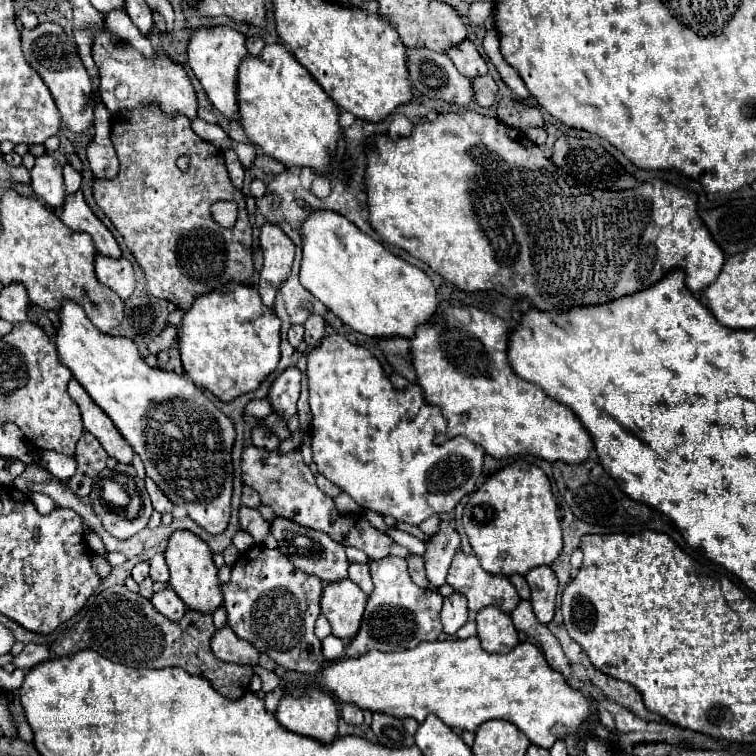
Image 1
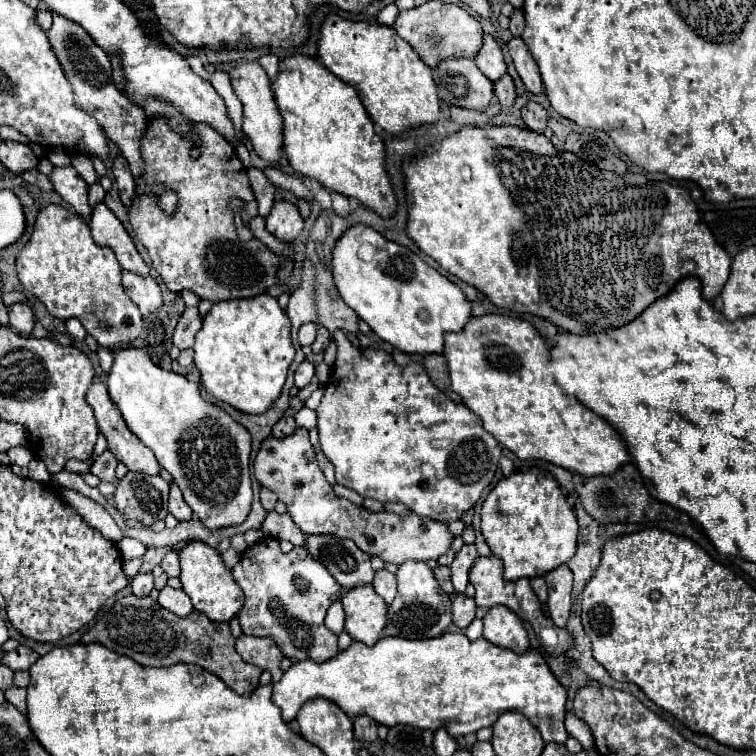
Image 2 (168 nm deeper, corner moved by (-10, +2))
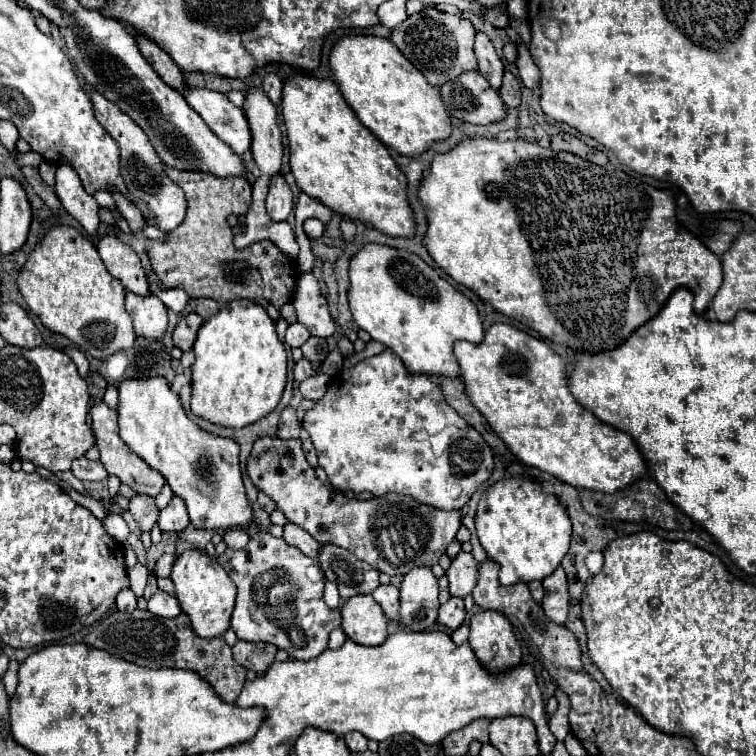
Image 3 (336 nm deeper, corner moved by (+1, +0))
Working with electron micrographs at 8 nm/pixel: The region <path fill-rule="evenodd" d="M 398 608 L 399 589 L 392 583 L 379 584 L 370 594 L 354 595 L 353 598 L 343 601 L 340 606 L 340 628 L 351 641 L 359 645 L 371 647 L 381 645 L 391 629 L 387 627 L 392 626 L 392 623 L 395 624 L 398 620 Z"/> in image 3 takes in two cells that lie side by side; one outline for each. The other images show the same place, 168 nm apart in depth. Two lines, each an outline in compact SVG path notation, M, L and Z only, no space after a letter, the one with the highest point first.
M392 583L379 584L370 594L379 604L385 616L391 620L391 623L395 624L398 620L399 589Z
M371 594L354 595L340 606L341 630L351 641L374 647L388 637L392 626Z

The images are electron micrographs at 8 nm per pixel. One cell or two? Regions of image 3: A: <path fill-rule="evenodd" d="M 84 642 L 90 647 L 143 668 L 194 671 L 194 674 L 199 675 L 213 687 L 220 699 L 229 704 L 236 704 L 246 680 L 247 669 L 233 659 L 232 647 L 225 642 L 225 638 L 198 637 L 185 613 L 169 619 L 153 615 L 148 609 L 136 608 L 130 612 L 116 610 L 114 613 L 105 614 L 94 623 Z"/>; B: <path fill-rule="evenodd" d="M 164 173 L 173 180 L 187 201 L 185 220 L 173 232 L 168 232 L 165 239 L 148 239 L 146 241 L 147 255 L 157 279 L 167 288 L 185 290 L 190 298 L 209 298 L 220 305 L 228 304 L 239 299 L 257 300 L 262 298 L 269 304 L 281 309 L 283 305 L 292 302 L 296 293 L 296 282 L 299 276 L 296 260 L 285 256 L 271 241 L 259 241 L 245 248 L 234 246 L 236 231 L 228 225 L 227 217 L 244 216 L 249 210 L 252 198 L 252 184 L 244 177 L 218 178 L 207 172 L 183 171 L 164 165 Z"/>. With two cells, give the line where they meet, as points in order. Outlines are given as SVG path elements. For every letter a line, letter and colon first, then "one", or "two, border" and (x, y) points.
A: one
B: one

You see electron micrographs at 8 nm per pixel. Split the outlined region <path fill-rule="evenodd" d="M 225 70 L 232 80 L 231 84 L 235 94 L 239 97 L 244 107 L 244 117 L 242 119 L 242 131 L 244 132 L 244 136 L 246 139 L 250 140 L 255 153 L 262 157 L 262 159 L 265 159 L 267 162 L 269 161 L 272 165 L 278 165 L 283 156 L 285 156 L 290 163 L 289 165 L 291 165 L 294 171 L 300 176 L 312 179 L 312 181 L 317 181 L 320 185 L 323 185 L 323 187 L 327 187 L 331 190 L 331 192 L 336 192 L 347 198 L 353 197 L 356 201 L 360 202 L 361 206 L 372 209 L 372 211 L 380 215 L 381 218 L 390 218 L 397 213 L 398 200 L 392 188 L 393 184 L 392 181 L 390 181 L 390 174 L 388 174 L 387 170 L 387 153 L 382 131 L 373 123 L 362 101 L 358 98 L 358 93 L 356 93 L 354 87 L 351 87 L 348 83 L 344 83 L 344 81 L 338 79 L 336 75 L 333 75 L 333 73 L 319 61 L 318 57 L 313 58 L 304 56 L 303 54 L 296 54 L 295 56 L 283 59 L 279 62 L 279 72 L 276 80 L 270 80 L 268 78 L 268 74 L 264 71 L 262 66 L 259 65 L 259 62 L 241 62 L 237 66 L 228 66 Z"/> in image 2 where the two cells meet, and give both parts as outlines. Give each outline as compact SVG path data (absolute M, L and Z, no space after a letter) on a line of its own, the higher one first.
M303 54L279 62L276 80L271 80L278 110L284 122L283 156L300 176L317 181L331 192L354 198L361 206L370 208L381 218L397 213L398 200L387 170L387 153L382 131L375 126L354 87L344 83L323 65L319 58Z
M241 62L237 66L225 69L231 78L233 90L243 104L244 117L242 119L242 131L246 139L250 140L252 147L262 159L269 161L272 165L278 165L283 158L284 132L282 116L278 110L272 82L268 74L259 62Z

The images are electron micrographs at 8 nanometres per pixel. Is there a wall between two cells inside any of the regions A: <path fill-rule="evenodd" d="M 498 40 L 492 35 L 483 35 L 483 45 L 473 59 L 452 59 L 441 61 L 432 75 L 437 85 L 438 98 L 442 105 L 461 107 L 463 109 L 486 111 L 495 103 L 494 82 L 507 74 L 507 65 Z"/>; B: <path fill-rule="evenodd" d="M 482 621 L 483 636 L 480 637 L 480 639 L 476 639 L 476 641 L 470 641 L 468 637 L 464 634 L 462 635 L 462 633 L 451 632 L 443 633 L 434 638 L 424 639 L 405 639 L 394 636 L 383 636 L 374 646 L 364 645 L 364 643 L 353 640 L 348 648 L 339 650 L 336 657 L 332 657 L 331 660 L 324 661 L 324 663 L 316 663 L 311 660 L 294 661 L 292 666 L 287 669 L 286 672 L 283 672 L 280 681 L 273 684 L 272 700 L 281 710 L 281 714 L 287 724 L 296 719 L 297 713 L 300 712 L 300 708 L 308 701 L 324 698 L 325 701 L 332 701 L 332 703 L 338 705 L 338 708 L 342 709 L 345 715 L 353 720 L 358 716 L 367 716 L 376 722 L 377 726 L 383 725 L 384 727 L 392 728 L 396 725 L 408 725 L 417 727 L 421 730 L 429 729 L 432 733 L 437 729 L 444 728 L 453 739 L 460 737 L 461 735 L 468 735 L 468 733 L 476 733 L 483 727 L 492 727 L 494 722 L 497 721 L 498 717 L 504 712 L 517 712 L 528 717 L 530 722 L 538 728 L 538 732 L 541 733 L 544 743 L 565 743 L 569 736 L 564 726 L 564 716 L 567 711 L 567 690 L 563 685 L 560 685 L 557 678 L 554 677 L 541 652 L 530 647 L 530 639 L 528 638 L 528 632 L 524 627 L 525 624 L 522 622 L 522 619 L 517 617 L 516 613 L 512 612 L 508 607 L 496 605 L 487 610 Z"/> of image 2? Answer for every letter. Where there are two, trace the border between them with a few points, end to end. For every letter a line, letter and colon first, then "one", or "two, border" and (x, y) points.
A: two, border (472, 60), (482, 71), (493, 82)
B: two, border (482, 636), (498, 646), (508, 648), (517, 653), (531, 648)

